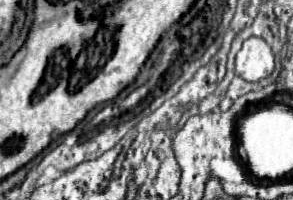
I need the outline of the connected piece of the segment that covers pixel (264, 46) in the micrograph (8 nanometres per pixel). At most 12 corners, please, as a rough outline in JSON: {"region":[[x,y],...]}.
{"region":[[260,37],[244,41],[236,75],[258,83],[274,71],[274,53]]}

